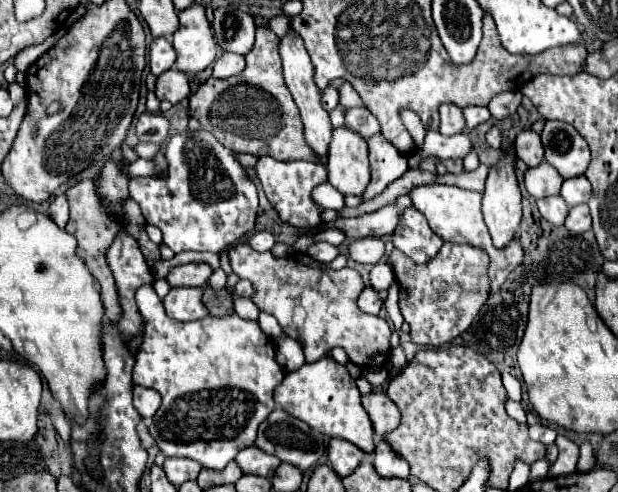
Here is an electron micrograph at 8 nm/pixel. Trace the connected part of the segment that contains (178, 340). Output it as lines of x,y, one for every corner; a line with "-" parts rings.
153,285
139,287
135,299
145,319
145,333
141,343
143,347
139,347
135,357
133,383
151,387
163,397
163,403
149,427
157,447
165,457
189,457
207,469
225,469
241,449
255,445
257,427
275,407
273,391
285,377
283,367
275,361
275,343
269,341
257,321
241,319
237,313
187,323
169,319
153,291

